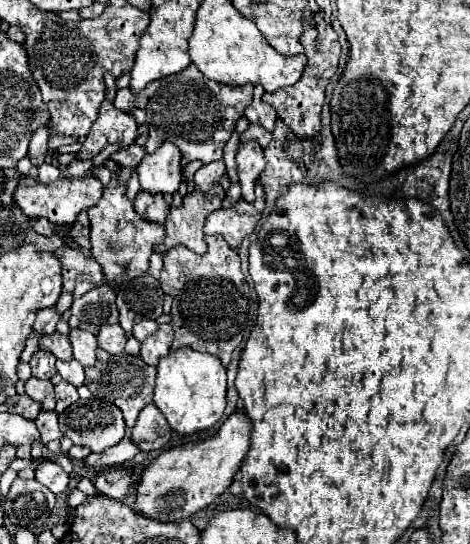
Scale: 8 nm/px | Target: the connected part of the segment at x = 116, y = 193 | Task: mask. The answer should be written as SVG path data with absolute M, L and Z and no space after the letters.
M113 172L113 178L103 190L99 204L89 210L89 222L91 252L101 264L109 286L117 286L117 280L135 280L147 274L149 256L153 254L153 248L163 242L165 230L163 226L151 226L151 222L143 222L143 218L135 214L133 202L125 196L125 186L117 182L117 172Z

